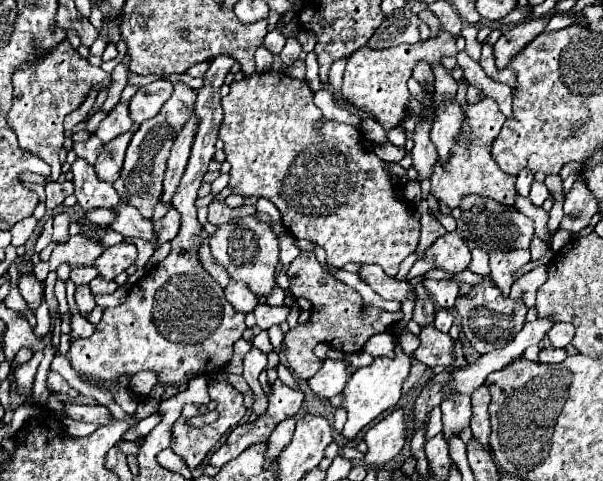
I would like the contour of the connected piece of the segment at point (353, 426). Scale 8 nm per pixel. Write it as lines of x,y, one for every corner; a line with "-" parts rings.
395,342
395,356
393,358
375,358
373,364
359,368
355,374
351,374
347,386
345,386
345,402
343,406
347,408
347,424
343,428
343,436
345,438
355,438
357,432
367,426
369,422
373,422
381,412
393,408
399,398
401,398
401,386
405,382
405,378
409,376
413,364
413,356
403,352
401,344

